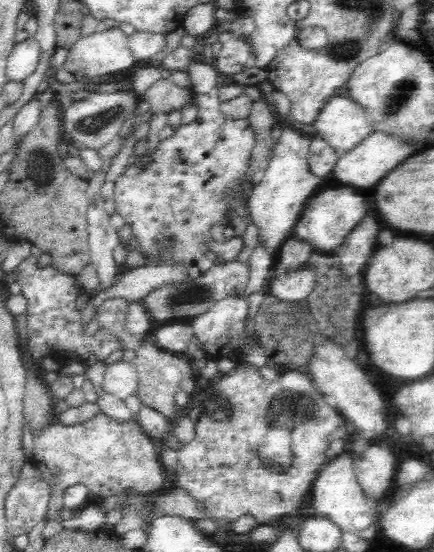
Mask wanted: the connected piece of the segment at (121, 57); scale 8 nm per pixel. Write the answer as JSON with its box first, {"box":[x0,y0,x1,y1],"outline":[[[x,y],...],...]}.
{"box":[63,26,136,77],"outline":[[[119,26],[111,29],[100,27],[92,35],[76,41],[69,50],[63,69],[74,73],[78,68],[84,67],[90,77],[130,69],[136,59],[128,43],[128,36]]]}

